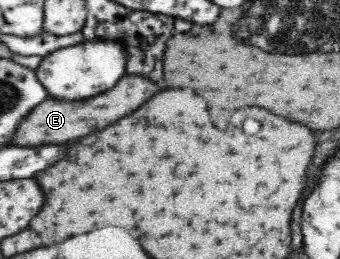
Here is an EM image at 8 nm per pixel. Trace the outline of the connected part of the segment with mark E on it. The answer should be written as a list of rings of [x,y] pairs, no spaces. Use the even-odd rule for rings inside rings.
[[[126,73],[110,90],[104,94],[98,94],[94,98],[86,100],[64,100],[64,98],[50,98],[44,100],[36,106],[32,113],[28,114],[29,118],[20,126],[16,144],[20,146],[40,146],[48,142],[66,142],[76,136],[86,136],[94,130],[102,130],[104,126],[110,126],[112,122],[132,114],[138,110],[144,102],[152,100],[158,92],[162,92],[164,86],[160,86],[154,79],[148,75],[140,73]]]

